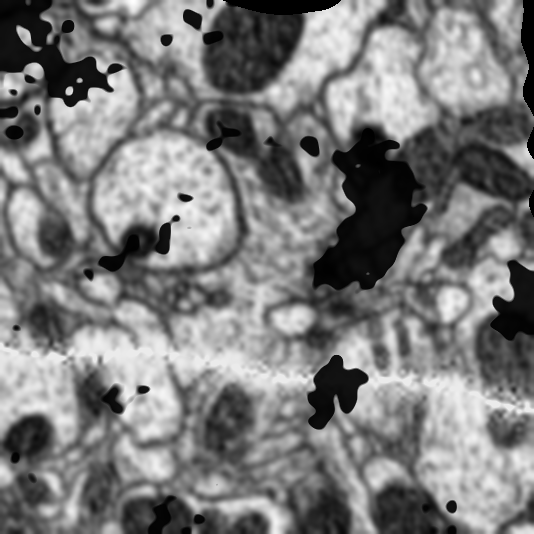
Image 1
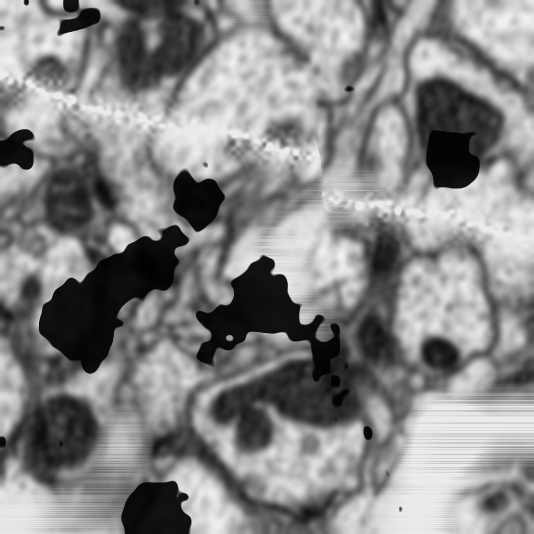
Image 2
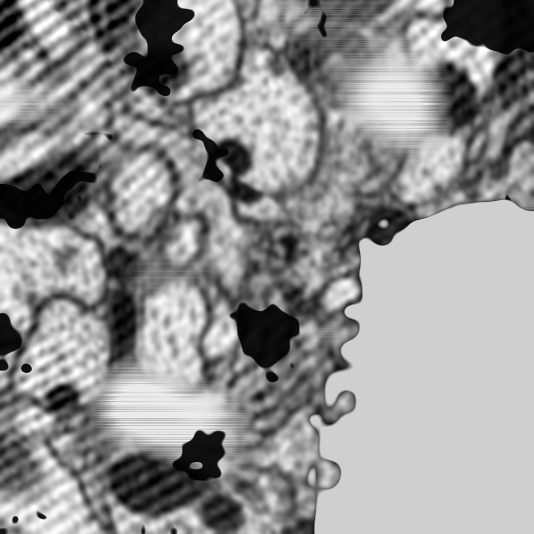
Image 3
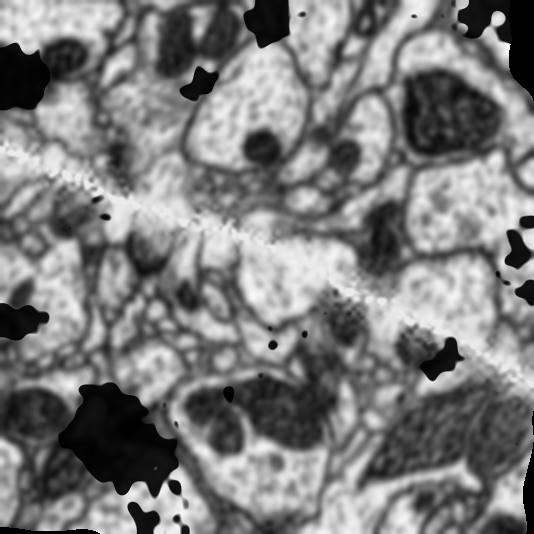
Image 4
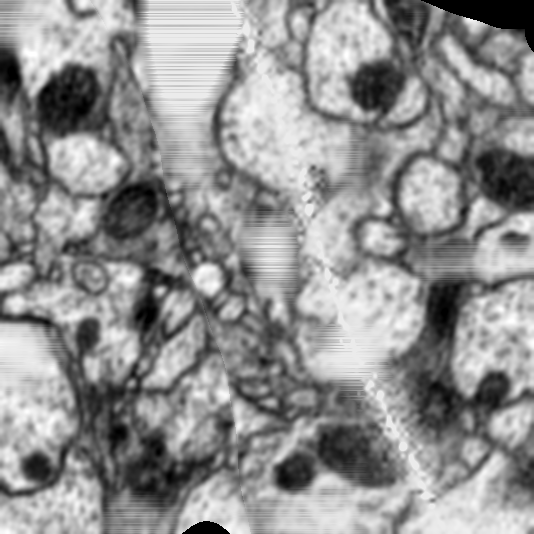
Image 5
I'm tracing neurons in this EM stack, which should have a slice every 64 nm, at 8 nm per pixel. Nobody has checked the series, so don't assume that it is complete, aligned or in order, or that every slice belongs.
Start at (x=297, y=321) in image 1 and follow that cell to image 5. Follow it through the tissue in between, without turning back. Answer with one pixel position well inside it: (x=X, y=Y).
(x=205, y=277)

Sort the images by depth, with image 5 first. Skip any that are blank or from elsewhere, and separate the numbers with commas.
5, 3, 2, 4, 1

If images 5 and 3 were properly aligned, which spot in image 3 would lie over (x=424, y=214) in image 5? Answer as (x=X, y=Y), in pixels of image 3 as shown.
(x=146, y=214)

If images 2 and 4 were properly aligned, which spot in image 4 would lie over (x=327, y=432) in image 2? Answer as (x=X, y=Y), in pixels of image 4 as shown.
(x=294, y=457)

